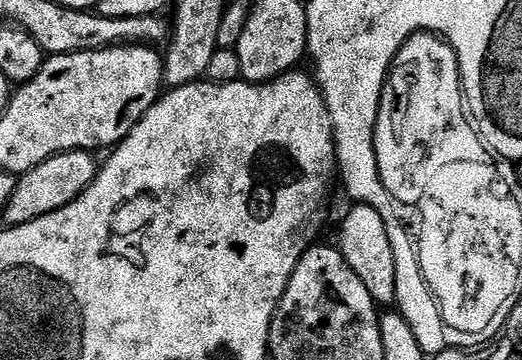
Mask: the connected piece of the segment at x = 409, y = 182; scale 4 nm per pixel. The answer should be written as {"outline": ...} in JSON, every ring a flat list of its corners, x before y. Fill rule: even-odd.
{"outline":[[428,32,411,35,399,48,393,65,389,67,389,77,381,93,381,103,375,124,375,156,379,164,379,176,393,197,394,203,402,207,411,206,418,215,423,213,423,200,431,184,433,172,443,164,463,162,463,164,483,164,489,160,485,154,485,141,477,132,466,110,465,91,461,88,461,69,457,64,457,54,449,47,446,39]]}

